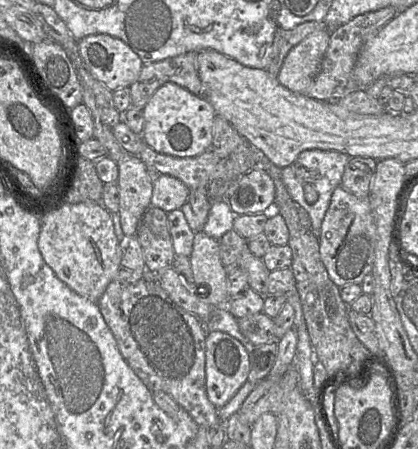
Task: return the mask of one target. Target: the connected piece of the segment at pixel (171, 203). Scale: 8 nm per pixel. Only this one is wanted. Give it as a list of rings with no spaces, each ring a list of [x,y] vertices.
[[[161,174],[160,177],[153,183],[153,192],[151,197],[151,207],[156,207],[170,212],[176,209],[181,209],[189,227],[196,233],[202,230],[197,220],[190,213],[189,206],[186,206],[190,189],[179,179]]]

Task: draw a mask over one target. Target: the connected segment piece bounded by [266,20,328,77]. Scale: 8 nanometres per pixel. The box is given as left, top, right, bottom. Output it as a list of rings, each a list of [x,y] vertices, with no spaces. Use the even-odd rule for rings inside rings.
[[[324,20],[305,22],[291,30],[278,29],[274,35],[272,52],[266,70],[277,77],[288,52],[308,35],[318,30],[328,30]]]

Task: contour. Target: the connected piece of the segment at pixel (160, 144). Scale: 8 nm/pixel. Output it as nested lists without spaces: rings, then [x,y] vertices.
[[[173,82],[162,84],[143,108],[142,138],[155,151],[178,157],[195,157],[212,145],[215,109],[204,97]]]

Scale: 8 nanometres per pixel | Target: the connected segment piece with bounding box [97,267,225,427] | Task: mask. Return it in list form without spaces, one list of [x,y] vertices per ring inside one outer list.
[[[121,267],[98,302],[100,312],[111,330],[118,349],[135,375],[151,392],[163,391],[183,408],[198,426],[211,427],[221,422],[217,409],[206,393],[205,352],[207,332],[204,322],[177,305],[163,289],[157,272]]]

